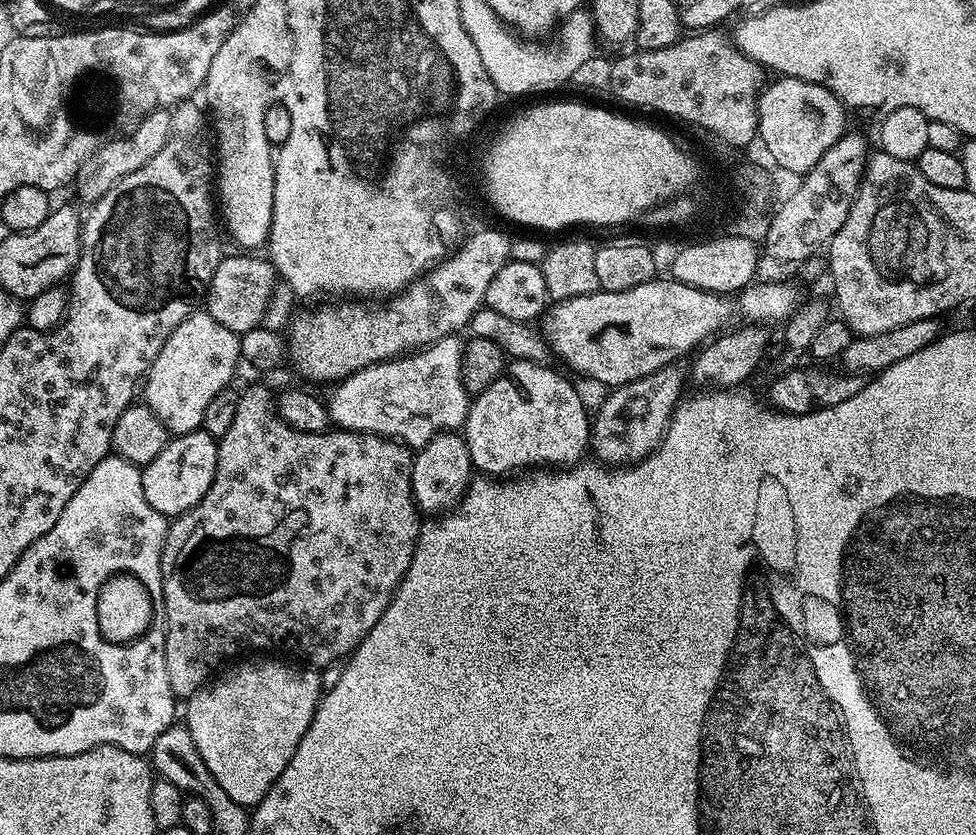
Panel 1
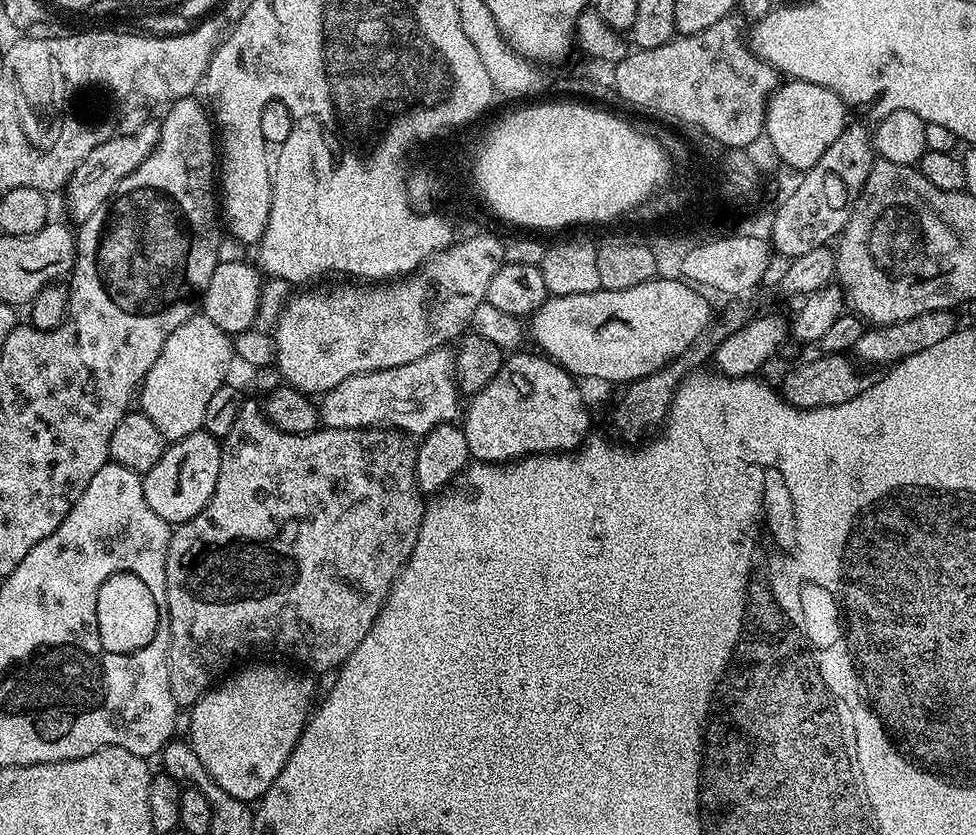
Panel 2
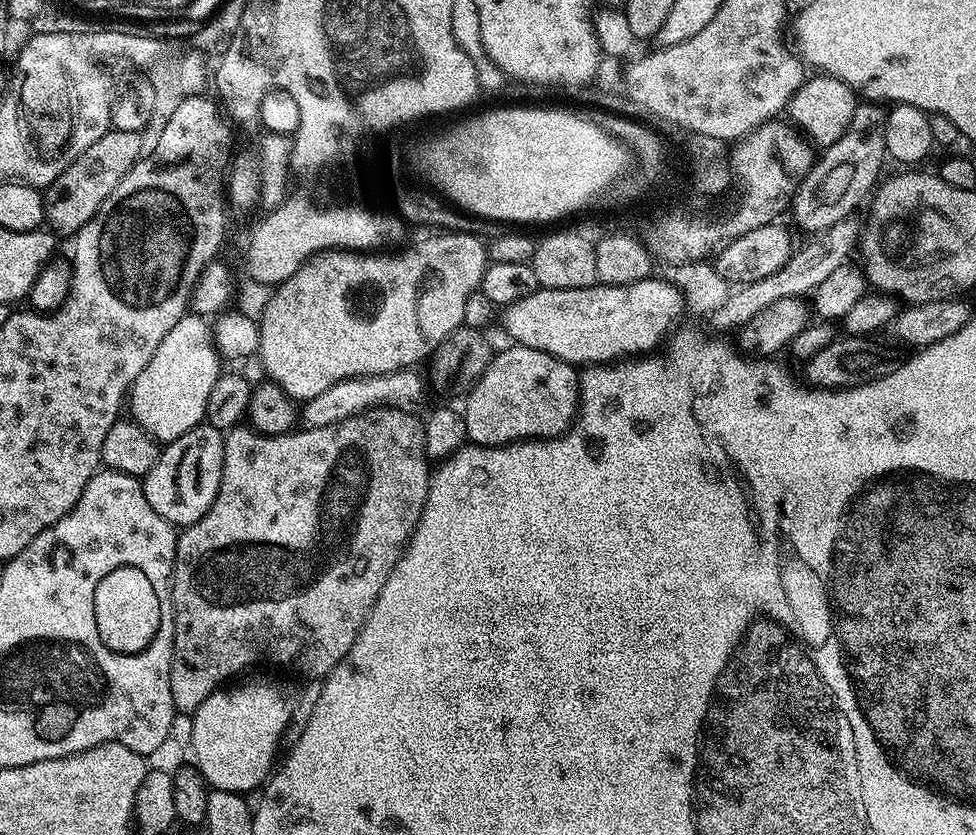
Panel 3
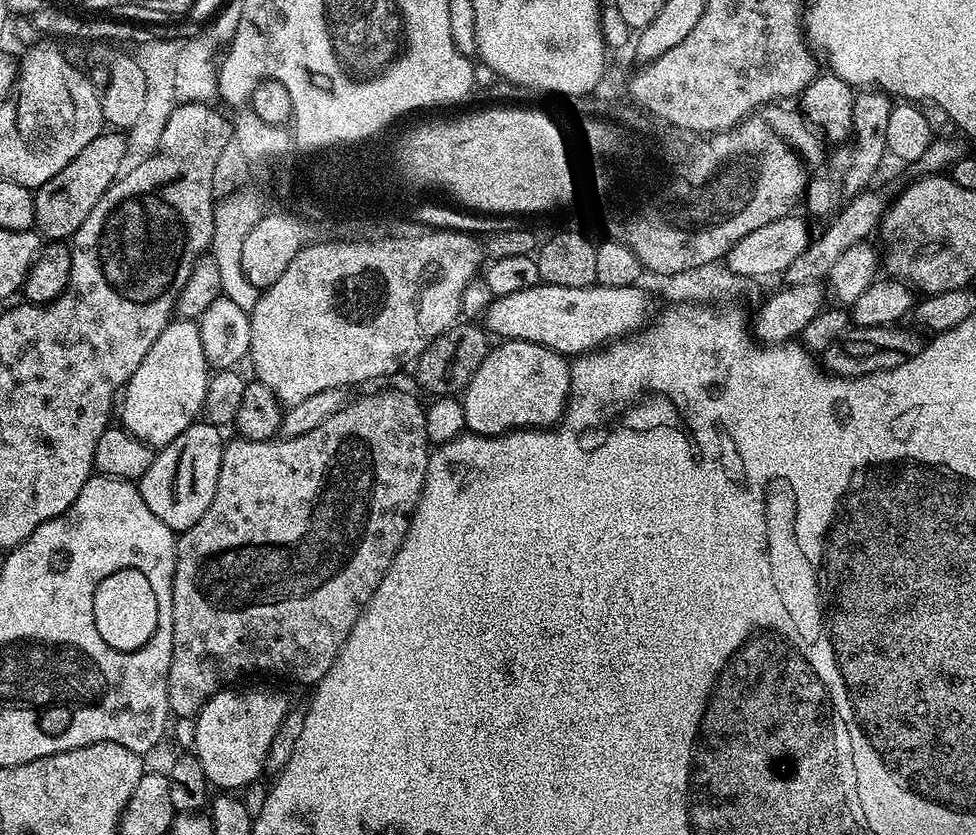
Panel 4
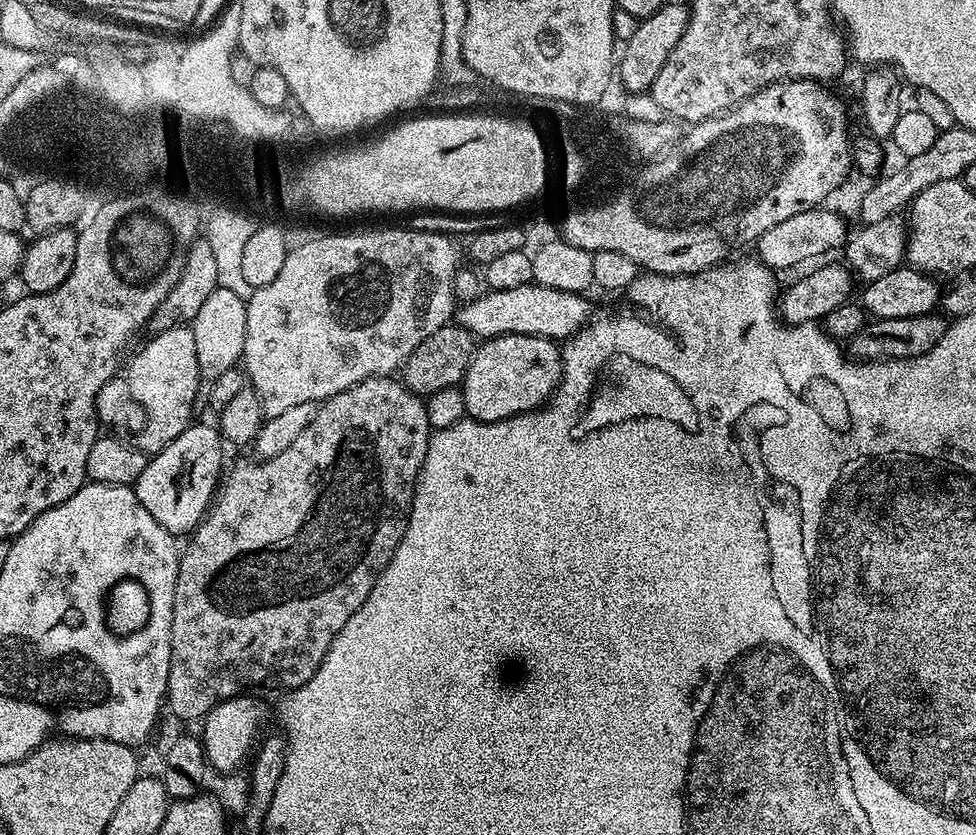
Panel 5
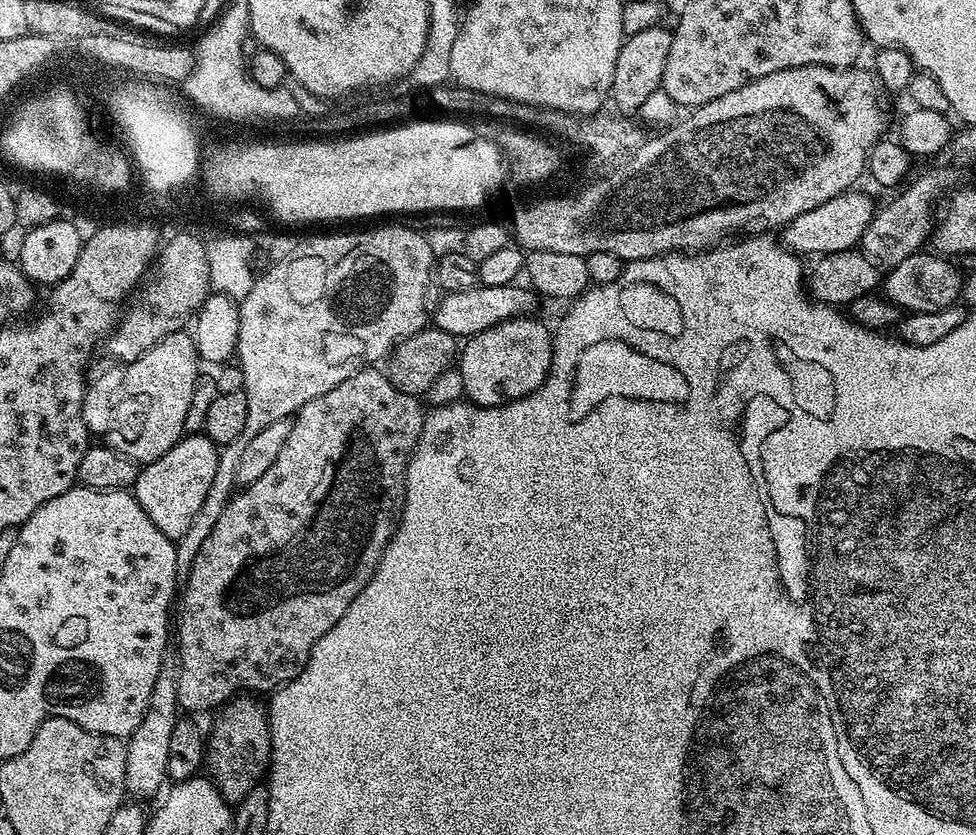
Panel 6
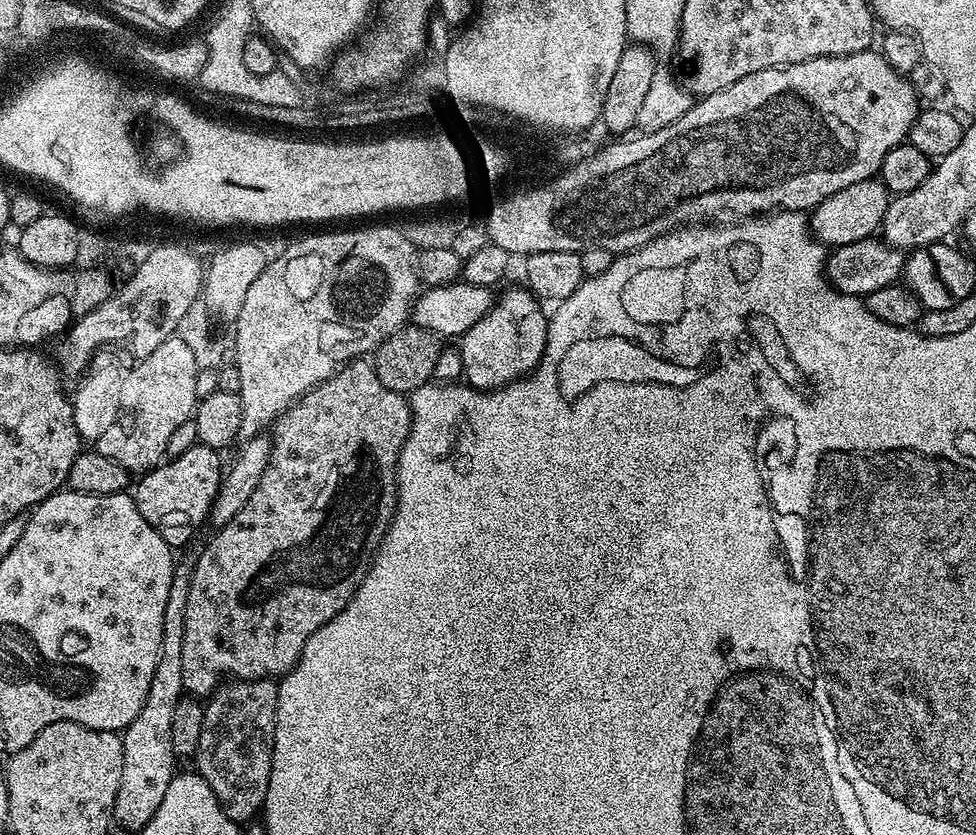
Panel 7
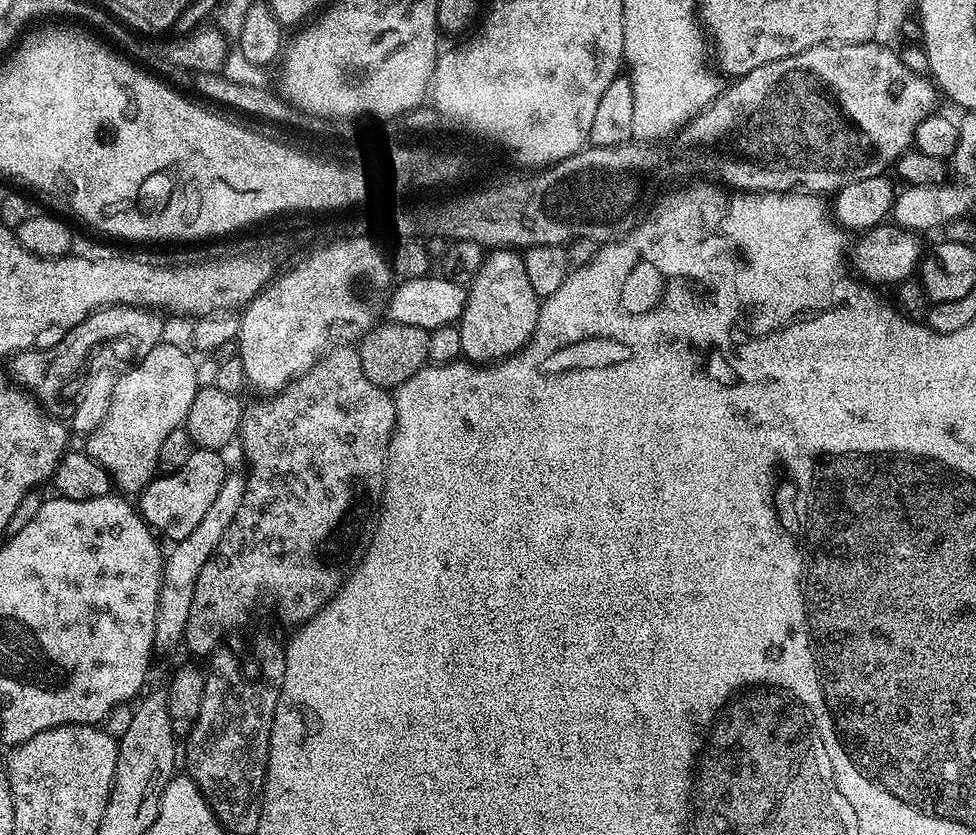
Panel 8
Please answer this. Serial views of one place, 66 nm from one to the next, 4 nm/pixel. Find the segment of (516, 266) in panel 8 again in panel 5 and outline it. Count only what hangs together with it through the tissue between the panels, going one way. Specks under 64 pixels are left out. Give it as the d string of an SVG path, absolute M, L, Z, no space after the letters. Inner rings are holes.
M493 336L475 349L462 381L464 411L471 419L498 422L543 408L564 375L562 348L544 336Z

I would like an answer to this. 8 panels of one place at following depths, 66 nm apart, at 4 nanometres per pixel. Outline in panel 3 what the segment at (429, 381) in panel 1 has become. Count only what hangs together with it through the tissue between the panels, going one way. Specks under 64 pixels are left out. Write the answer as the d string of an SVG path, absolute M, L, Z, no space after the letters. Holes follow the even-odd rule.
M416 370L387 372L377 376L352 376L348 380L330 386L330 390L322 390L314 398L303 401L302 420L308 428L325 428L331 424L340 424L372 408L398 408L401 412L412 412L420 404L424 396L426 380Z

